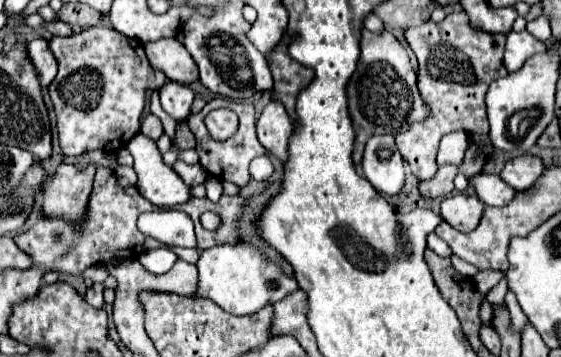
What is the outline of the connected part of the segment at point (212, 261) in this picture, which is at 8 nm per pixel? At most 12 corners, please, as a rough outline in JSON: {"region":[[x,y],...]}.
{"region":[[249,244],[203,250],[197,296],[235,316],[299,288]]}

